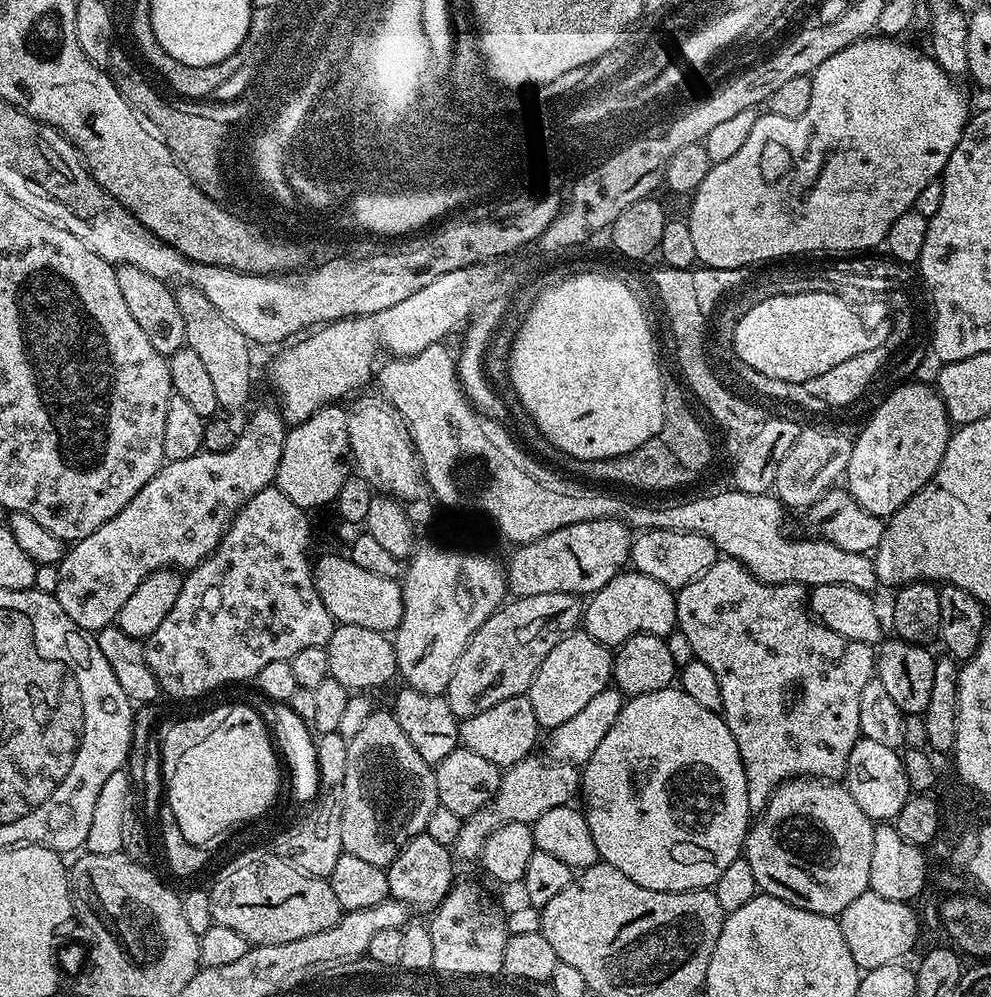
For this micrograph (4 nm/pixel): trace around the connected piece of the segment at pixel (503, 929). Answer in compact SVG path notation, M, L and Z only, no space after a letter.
M460 882L453 883L452 888L448 892L448 897L439 904L438 907L431 913L432 920L427 921L428 929L430 930L430 939L434 941L434 962L432 968L435 971L445 976L466 976L469 978L477 978L476 976L500 976L503 973L502 966L502 949L506 947L506 938L509 936L508 918L505 909L500 909L500 904L483 888L480 884L460 884Z

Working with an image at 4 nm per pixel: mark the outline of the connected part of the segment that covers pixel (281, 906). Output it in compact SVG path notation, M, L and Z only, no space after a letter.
M252 848L236 856L216 876L208 892L212 923L238 930L249 945L298 942L310 934L330 930L342 915L327 879L308 876L282 862L271 850Z

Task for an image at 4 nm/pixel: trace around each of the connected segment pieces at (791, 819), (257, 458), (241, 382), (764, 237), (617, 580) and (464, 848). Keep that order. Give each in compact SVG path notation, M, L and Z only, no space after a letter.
M797 778L780 785L774 795L769 798L763 812L755 817L754 823L748 829L748 836L744 840L742 856L743 859L750 862L750 867L754 870L754 882L763 895L782 898L782 902L790 902L790 906L798 906L802 910L810 910L814 914L839 917L840 912L846 910L846 906L850 906L850 902L854 902L854 898L869 891L870 854L873 853L874 832L873 820L866 818L866 814L862 814L858 802L854 802L854 798L850 798L848 789L843 783L825 782L820 778Z
M275 407L260 408L248 420L248 425L237 435L234 446L230 446L230 450L222 450L221 452L205 452L200 451L197 456L191 456L185 460L169 460L164 467L158 470L158 474L154 474L154 478L150 478L150 482L146 482L146 486L142 486L142 490L138 490L138 494L134 494L134 498L130 498L130 502L126 502L126 506L122 510L118 510L118 514L114 514L114 518L110 518L110 522L102 522L102 526L98 526L98 530L94 530L94 534L86 534L86 538L75 541L65 551L64 557L59 562L56 572L56 588L54 587L54 595L57 602L62 606L62 610L66 610L66 614L70 614L70 618L79 628L86 632L97 633L102 628L107 628L115 621L118 610L122 610L122 605L126 603L126 598L130 598L130 594L134 594L134 590L138 590L140 583L150 574L160 572L164 568L173 568L176 570L191 570L197 568L213 552L220 544L224 532L228 529L228 524L236 516L236 511L250 499L254 494L261 492L263 488L269 487L276 479L276 471L280 461L282 460L283 442L286 433L286 425L283 416Z
M180 286L175 289L175 294L178 310L182 313L182 323L186 326L184 343L187 348L198 353L214 386L221 409L228 413L246 407L252 396L252 356L248 353L250 341L238 330L234 330L234 326L230 326L230 322L226 322L218 310L214 310L210 298L206 298L202 290Z
M873 34L865 36L862 40L855 40L850 46L846 46L846 50L838 50L838 54L834 54L831 58L826 58L826 62L822 62L822 66L818 66L818 70L813 72L812 85L814 86L814 94L810 102L810 110L806 110L806 114L802 114L802 118L782 118L781 116L773 116L771 114L757 115L754 122L754 130L750 130L750 138L746 138L746 143L742 145L742 150L738 150L738 154L734 154L734 158L726 158L726 162L721 164L713 164L712 168L706 174L706 178L696 188L692 200L692 213L686 216L688 225L690 226L690 235L694 237L694 250L696 251L696 259L702 265L709 264L712 270L720 268L741 268L744 264L758 262L758 257L762 254L772 256L773 253L785 251L794 246L806 246L808 248L850 248L854 254L864 254L869 250L876 248L885 243L888 239L888 231L890 226L894 226L894 222L898 222L898 218L902 218L902 214L906 214L915 205L918 194L922 194L922 189L926 187L932 180L941 179L946 162L950 162L950 154L954 154L954 146L958 146L958 138L962 138L964 128L970 119L970 111L968 112L968 96L959 88L957 81L951 76L947 76L942 70L942 66L938 66L938 62L932 59L927 51L919 52L916 48L911 48L908 44L903 44L903 39L893 38L881 34Z
M622 570L602 590L591 593L584 604L584 615L582 617L582 628L598 642L602 642L607 648L613 650L625 644L632 635L645 632L648 635L667 637L668 633L676 628L676 592L667 588L662 582L650 578L646 574L635 570Z
M533 754L512 765L501 775L495 798L486 802L486 806L482 806L482 810L474 810L474 814L463 817L454 845L455 855L459 859L461 856L464 860L475 861L479 857L486 838L498 826L510 822L531 825L538 818L542 818L542 814L546 814L546 810L554 810L554 806L569 803L573 799L571 796L575 792L577 795L581 791L582 772L577 765L544 756Z

